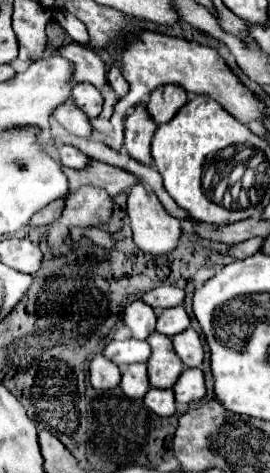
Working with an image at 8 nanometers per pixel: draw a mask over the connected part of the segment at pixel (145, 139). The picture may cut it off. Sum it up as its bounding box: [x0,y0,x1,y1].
[125,104,157,166]

